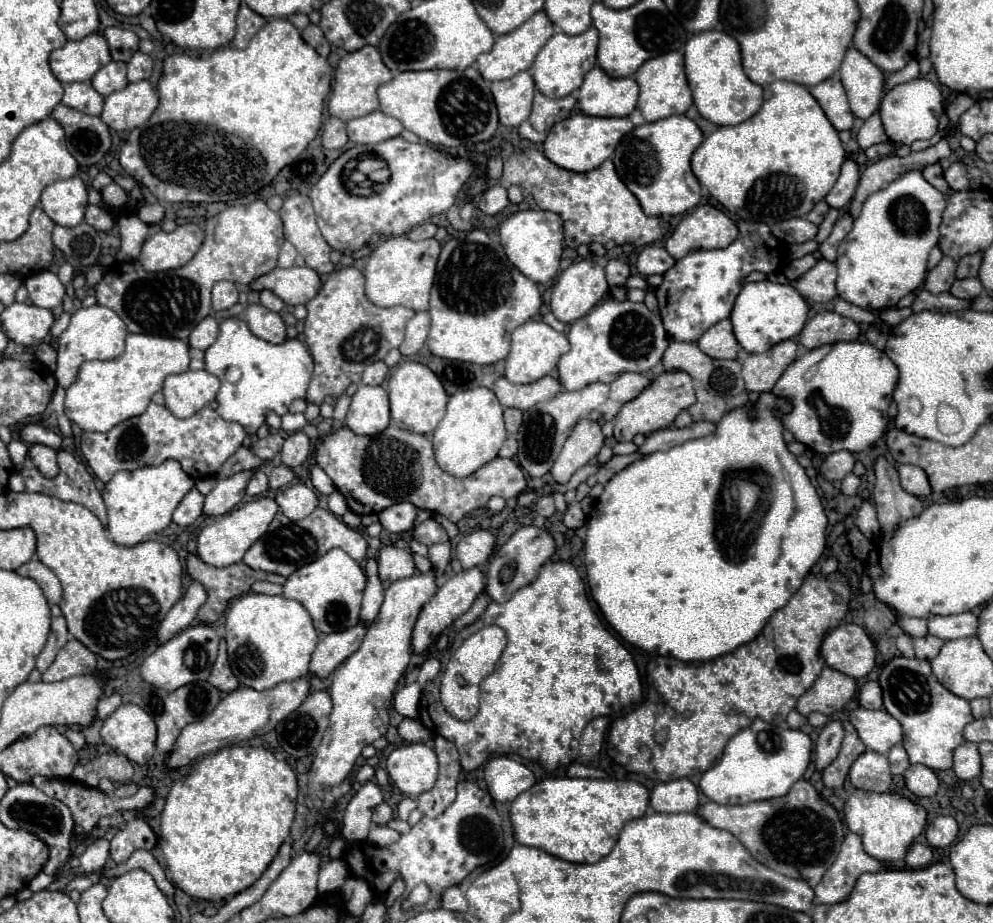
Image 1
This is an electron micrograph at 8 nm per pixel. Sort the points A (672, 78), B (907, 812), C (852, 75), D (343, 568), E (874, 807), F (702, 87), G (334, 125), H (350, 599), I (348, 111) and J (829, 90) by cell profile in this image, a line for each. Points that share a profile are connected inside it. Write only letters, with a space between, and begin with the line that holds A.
A
B E
C
D H
F
G
I
J

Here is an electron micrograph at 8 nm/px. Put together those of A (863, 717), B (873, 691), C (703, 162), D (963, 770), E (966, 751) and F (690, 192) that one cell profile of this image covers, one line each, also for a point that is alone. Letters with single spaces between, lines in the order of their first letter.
A
B
C
D E
F

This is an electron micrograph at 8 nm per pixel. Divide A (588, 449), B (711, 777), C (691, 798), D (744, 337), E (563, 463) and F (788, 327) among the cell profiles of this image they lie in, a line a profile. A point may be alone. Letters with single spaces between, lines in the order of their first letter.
A E
B
C
D F

